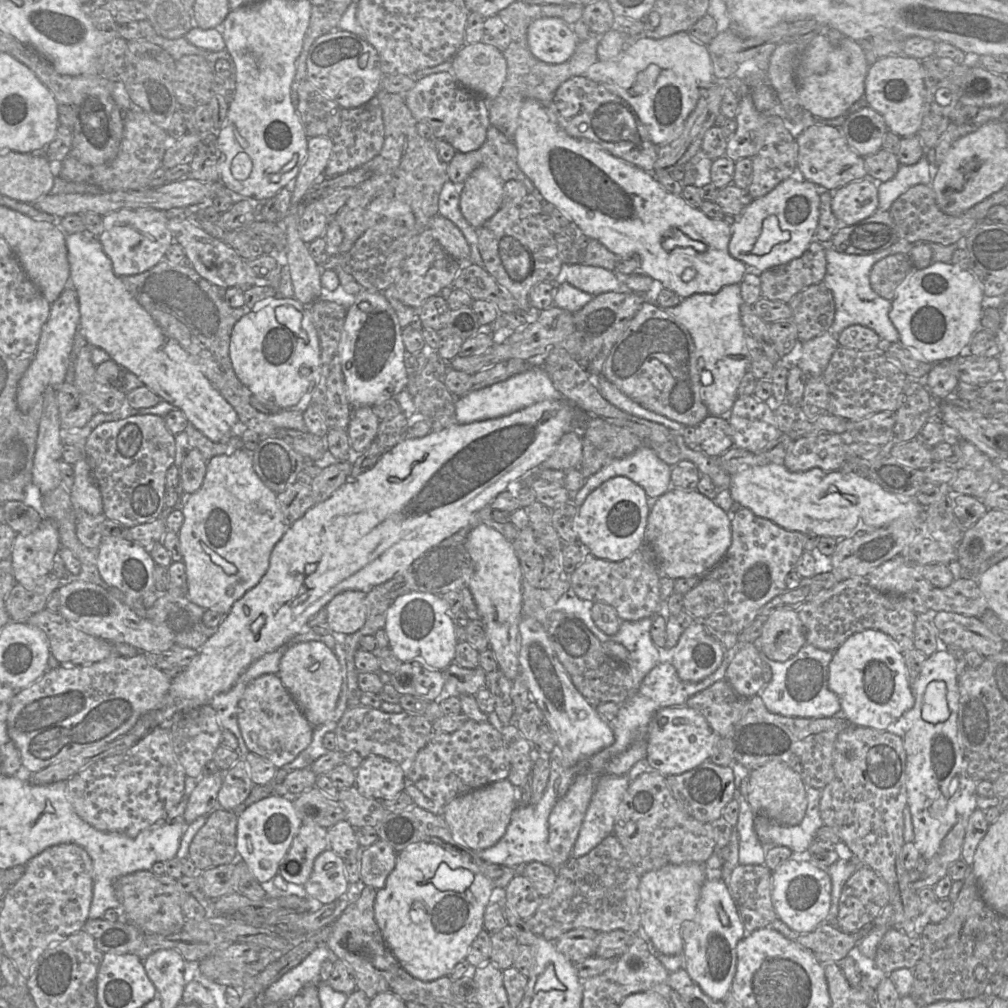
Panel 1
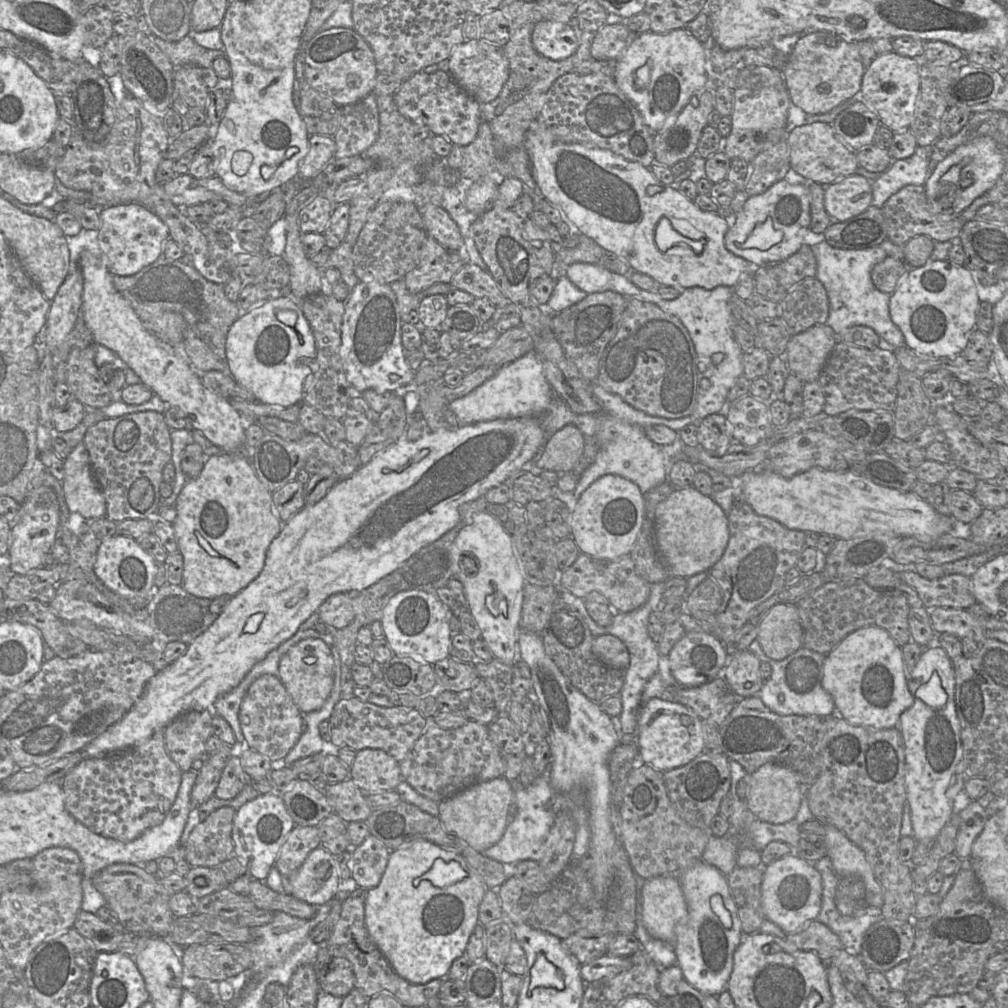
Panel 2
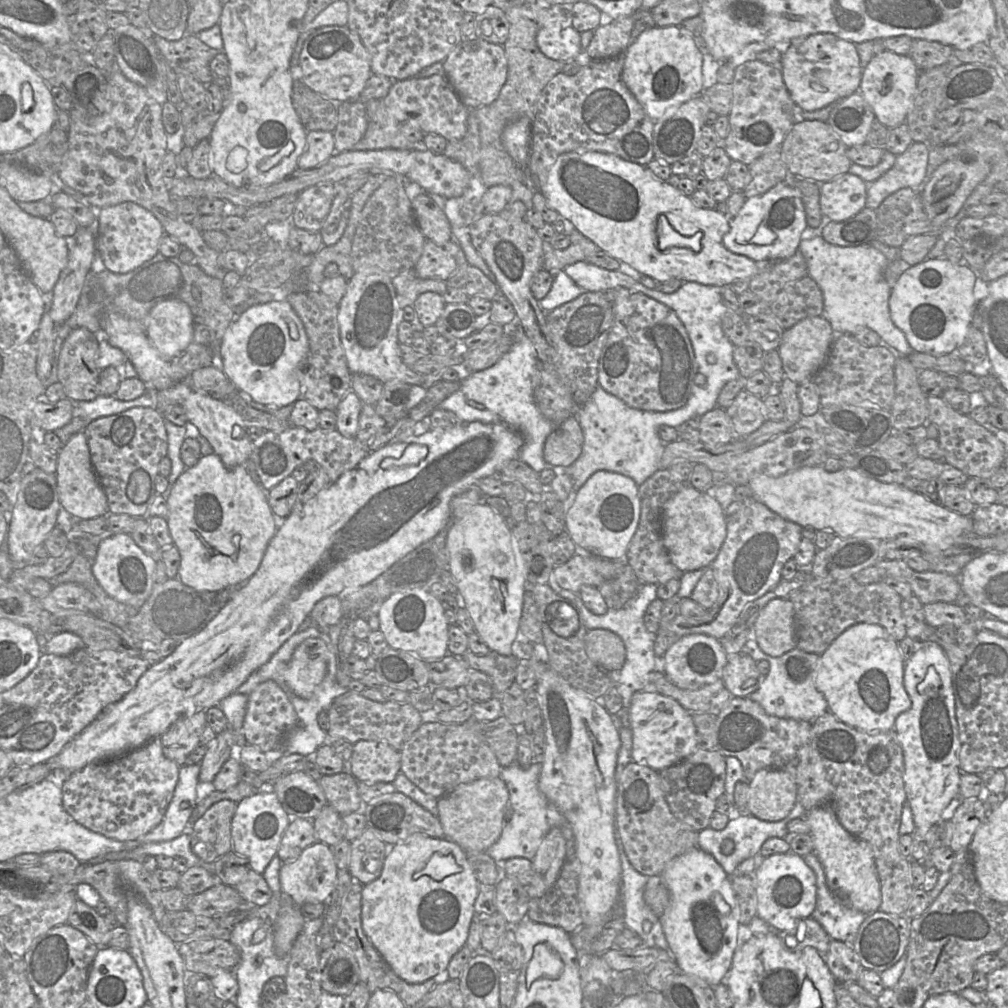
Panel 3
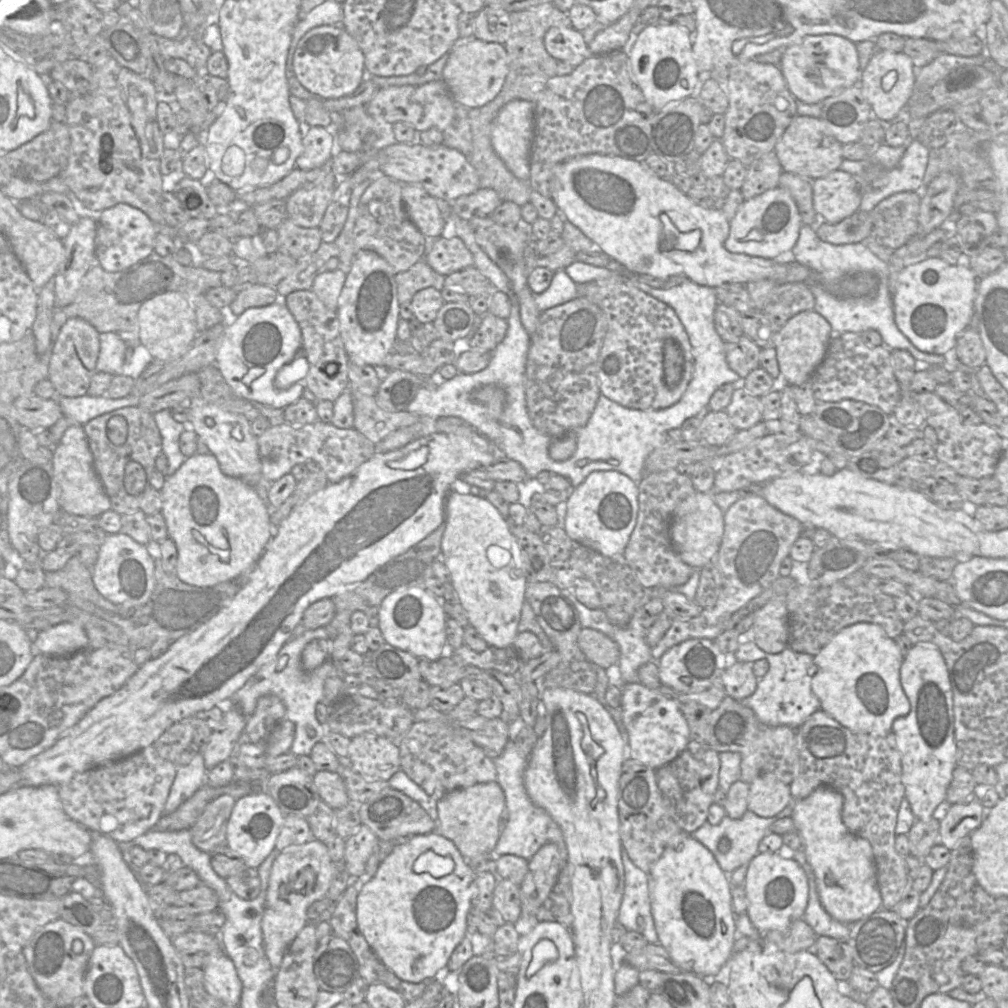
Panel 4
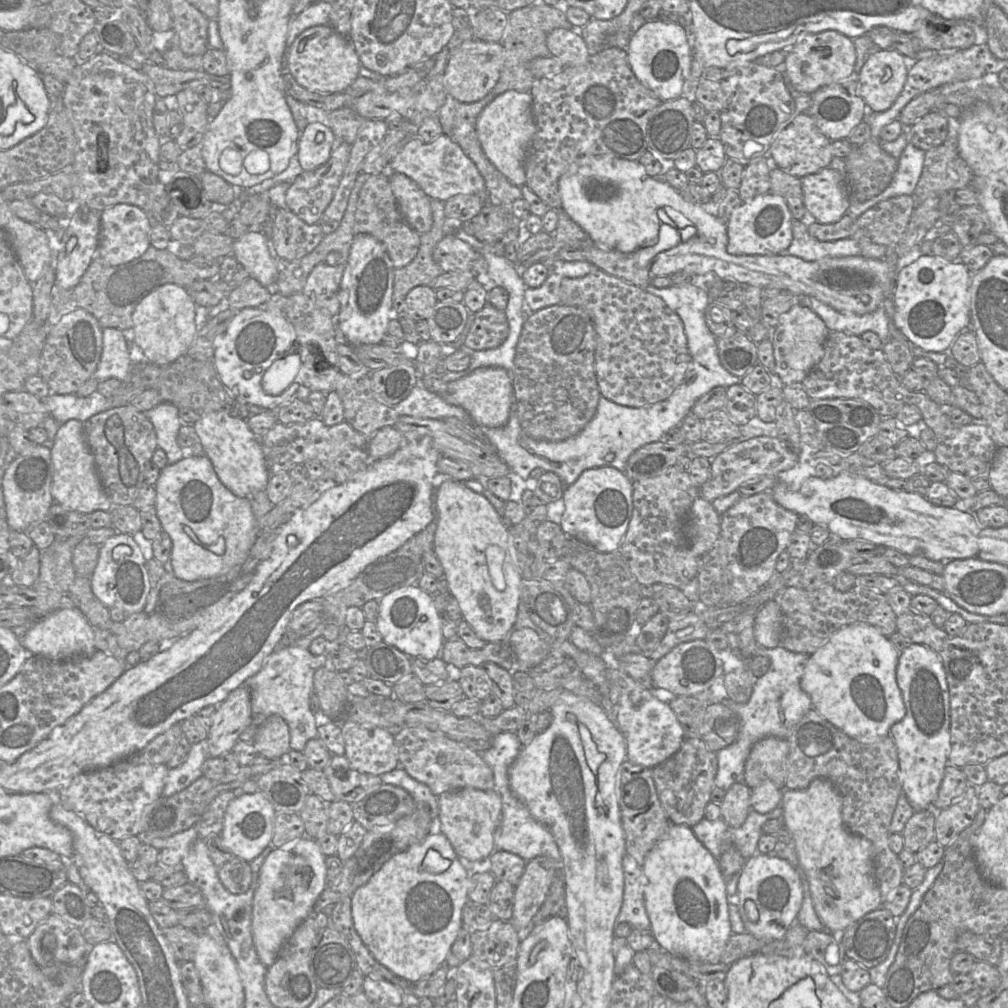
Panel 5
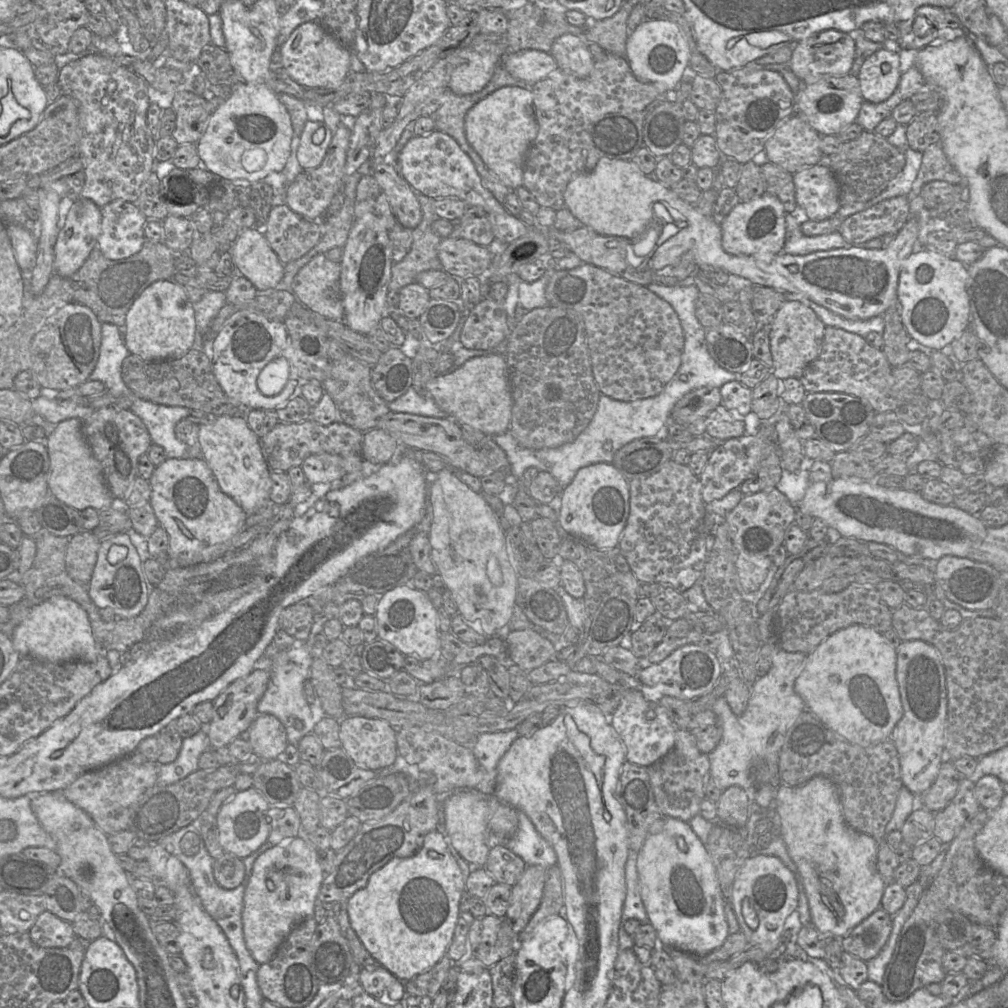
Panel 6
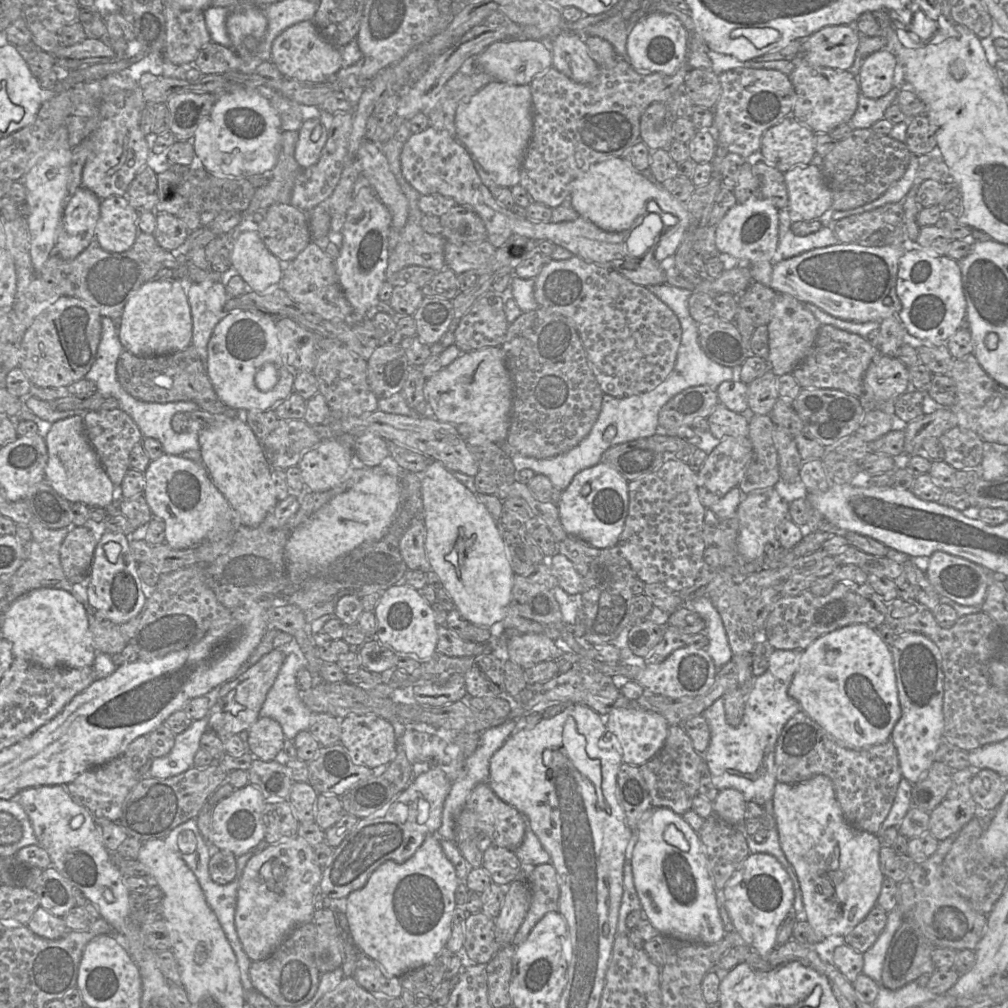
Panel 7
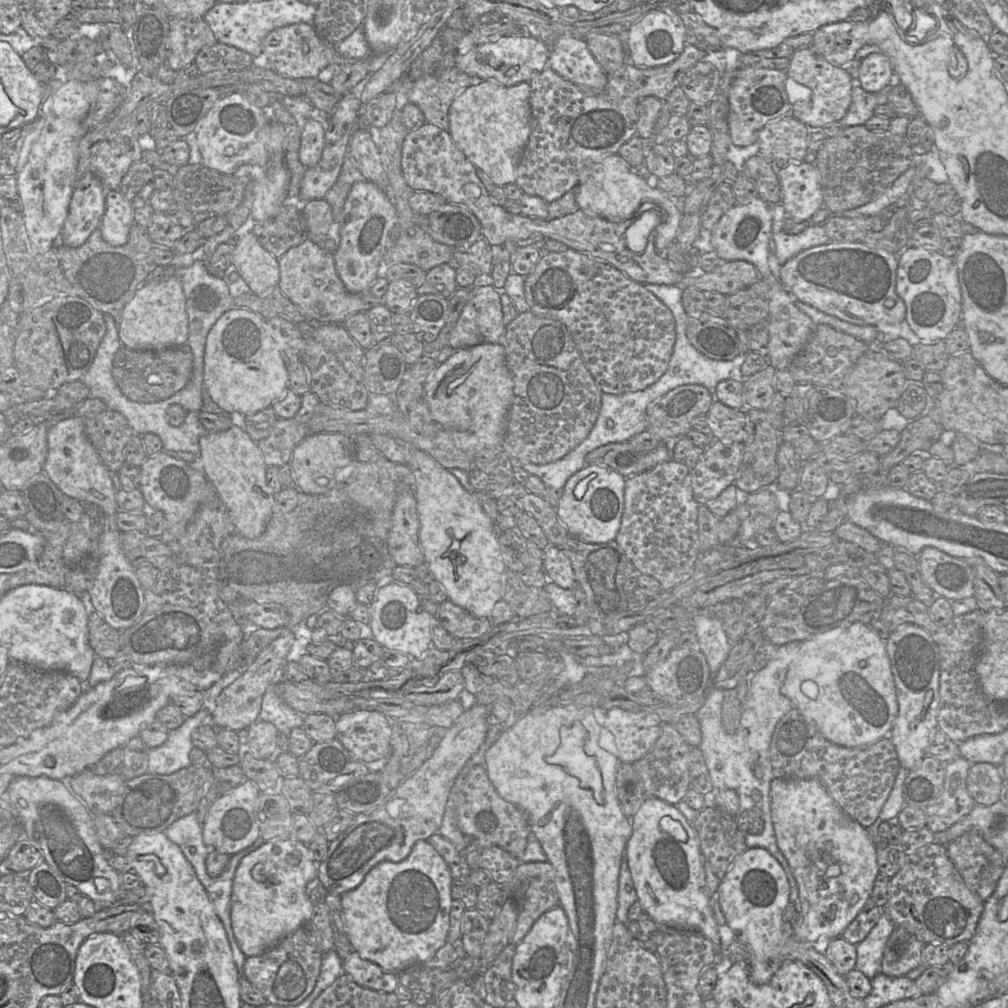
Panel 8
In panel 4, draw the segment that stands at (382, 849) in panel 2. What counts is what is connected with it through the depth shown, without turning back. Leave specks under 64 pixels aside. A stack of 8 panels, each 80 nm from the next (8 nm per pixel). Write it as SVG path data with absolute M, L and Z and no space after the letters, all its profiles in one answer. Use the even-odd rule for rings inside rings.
M361 825L345 840L344 862L349 874L359 878L366 871L366 864L377 850L379 839L365 825Z

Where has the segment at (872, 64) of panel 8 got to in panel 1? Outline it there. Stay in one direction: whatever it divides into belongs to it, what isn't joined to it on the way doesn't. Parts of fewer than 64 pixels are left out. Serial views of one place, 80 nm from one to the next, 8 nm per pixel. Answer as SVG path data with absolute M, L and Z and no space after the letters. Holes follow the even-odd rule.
M905 55L878 58L868 69L864 98L869 107L883 116L888 130L900 137L917 135L921 127L925 103L921 61Z

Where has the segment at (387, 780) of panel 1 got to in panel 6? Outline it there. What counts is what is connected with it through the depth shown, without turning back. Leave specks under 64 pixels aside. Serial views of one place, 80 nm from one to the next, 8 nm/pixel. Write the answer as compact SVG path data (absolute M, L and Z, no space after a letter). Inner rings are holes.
M347 716L340 722L345 753L364 770L380 770L397 760L396 730L387 721Z

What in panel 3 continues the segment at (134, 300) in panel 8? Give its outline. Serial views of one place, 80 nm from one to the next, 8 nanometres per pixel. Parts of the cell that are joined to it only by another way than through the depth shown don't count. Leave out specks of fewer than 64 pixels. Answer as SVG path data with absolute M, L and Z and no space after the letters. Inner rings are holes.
M179 300L157 303L145 319L145 334L163 357L181 355L193 341L193 316L189 306Z

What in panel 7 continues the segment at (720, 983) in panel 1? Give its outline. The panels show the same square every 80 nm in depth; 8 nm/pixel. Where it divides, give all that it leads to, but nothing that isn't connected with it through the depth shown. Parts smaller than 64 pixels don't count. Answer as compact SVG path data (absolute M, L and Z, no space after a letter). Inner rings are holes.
M665 807L650 810L638 828L638 839L632 854L632 871L644 916L662 935L706 945L716 944L725 936L704 846L698 833L682 816Z

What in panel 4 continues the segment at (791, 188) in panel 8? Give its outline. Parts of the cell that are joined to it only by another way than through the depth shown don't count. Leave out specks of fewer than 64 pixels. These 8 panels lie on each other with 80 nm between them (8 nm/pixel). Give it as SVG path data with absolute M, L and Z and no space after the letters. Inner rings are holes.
M835 170L811 184L814 209L824 222L839 223L859 210L863 192L853 175Z

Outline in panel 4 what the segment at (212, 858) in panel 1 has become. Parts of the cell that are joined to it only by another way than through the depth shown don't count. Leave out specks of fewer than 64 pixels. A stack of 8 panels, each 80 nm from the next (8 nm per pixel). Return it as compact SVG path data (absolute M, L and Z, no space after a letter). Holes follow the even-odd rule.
M221 795L211 800L190 830L192 843L199 850L210 853L226 845L226 829L235 799Z

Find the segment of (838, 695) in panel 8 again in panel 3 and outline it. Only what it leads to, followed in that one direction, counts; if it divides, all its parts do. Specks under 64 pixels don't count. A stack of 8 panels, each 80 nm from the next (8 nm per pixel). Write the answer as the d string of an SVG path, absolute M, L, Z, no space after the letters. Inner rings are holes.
M860 623L846 629L820 655L815 687L825 697L828 711L841 722L866 733L887 732L894 729L898 715L912 704L904 687L904 665L898 642L882 626Z

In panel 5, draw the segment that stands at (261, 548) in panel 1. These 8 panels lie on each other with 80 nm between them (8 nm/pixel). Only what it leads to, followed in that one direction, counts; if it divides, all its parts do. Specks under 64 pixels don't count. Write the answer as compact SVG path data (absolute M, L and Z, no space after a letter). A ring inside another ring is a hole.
M206 455L167 464L154 487L158 518L173 542L171 566L177 578L208 579L242 567L260 534L258 519L249 498L233 494L220 481Z

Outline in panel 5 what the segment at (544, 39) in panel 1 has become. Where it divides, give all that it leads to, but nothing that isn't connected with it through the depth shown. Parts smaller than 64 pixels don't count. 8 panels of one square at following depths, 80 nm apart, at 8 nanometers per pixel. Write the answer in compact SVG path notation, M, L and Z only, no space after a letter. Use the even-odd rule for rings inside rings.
M556 28L546 38L550 56L558 58L564 66L581 66L590 56L586 42L577 32Z

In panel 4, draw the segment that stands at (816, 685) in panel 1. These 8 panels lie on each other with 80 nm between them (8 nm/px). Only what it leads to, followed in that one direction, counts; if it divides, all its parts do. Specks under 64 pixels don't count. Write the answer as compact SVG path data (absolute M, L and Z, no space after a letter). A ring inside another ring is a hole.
M739 634L739 643L734 653L737 661L753 663L766 659L769 662L769 670L758 680L755 692L739 701L750 708L760 722L768 726L798 728L821 709L821 703L811 689L811 679L815 674L814 656L795 652L789 647L777 654L766 653L748 637L748 634Z

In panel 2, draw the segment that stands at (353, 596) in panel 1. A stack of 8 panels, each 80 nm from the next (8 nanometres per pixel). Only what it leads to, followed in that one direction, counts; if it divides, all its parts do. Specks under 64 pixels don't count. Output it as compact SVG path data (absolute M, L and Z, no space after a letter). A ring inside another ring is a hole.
M334 594L319 607L320 623L327 627L343 629L354 619L353 601L349 594Z

